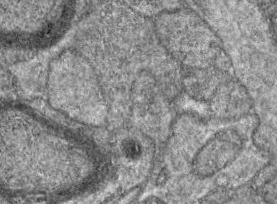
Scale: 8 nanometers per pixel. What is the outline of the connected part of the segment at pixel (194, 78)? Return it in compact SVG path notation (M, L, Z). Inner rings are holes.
M214 66L205 69L181 67L182 90L207 102L212 98L217 87L229 79L234 78Z

